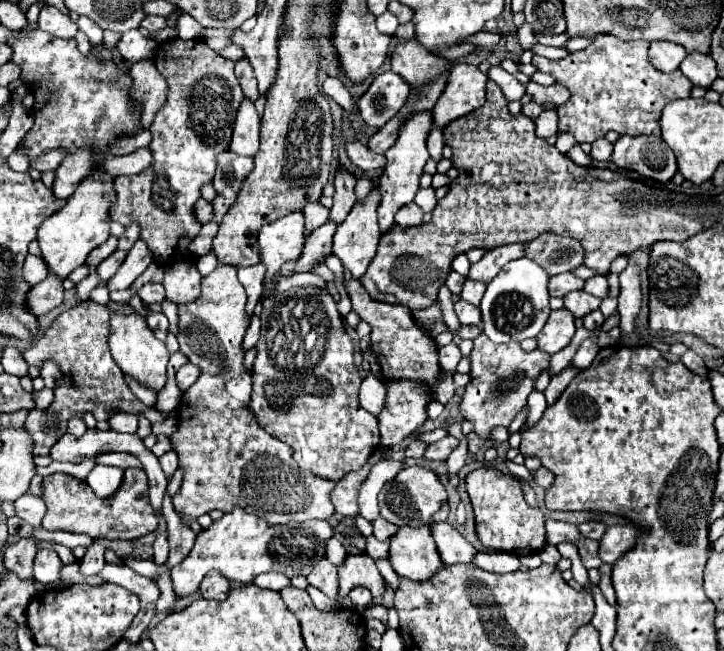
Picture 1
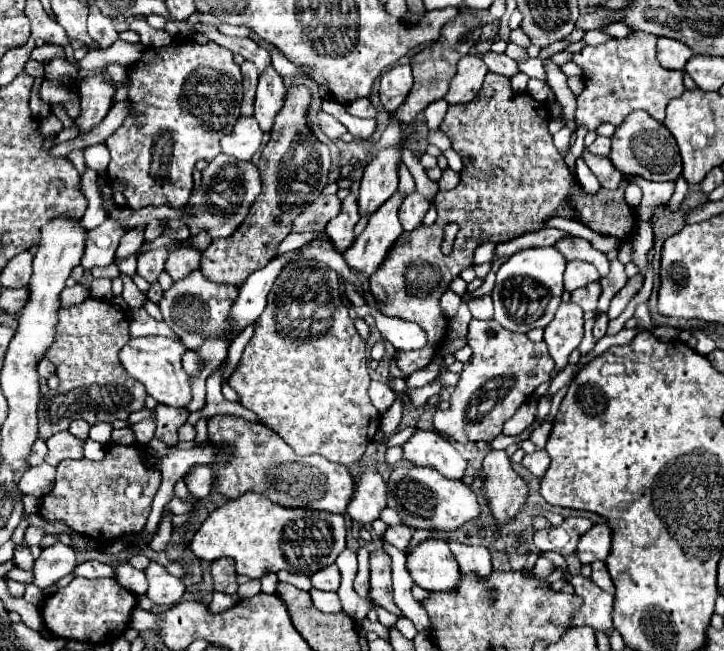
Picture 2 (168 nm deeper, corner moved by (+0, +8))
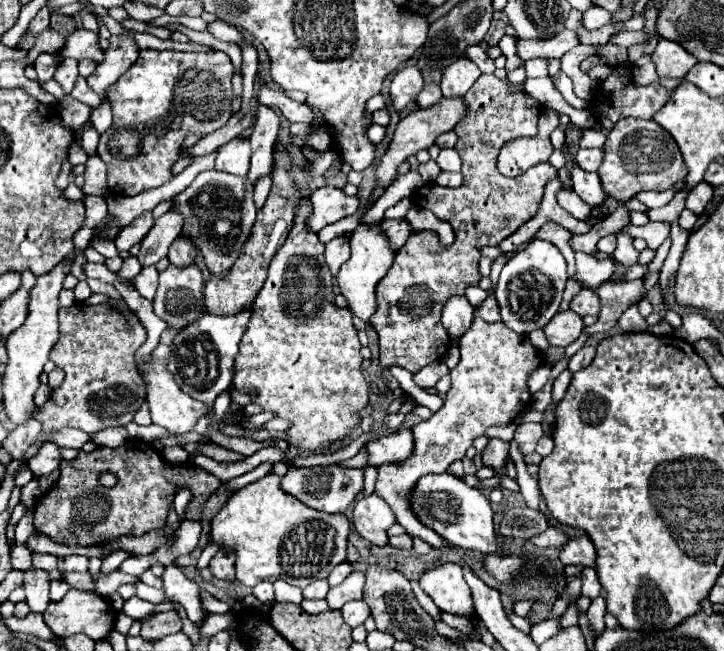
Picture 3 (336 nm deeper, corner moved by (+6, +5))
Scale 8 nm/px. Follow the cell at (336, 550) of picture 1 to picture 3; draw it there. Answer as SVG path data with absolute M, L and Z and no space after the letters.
M347 602L347 604L341 608L341 614L343 614L345 622L347 622L351 628L355 628L355 626L361 626L361 624L367 620L369 608L367 608L367 604L363 604L363 602Z

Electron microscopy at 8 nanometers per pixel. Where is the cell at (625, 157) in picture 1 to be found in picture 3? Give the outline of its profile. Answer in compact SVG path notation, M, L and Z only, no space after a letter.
M621 118L607 134L605 158L599 168L605 192L617 200L629 200L641 190L669 190L675 182L687 176L681 152L675 140L653 120Z

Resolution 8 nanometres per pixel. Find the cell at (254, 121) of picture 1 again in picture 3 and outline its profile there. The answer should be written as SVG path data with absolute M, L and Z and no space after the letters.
M233 138L221 148L217 148L215 168L225 170L237 176L247 176L251 160L251 142L249 138Z

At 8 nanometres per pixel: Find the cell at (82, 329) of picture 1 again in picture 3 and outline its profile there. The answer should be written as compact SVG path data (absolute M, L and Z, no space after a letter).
M73 304L59 308L59 340L49 358L65 372L65 380L35 412L35 420L41 422L43 432L51 434L61 428L79 428L95 434L111 426L129 424L145 402L143 380L135 372L133 360L145 340L147 332L143 324L123 304Z

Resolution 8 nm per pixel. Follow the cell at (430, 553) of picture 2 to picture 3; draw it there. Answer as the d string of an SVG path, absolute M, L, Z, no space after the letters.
M443 562L431 570L425 570L419 578L419 584L441 610L451 614L475 612L471 592L463 580L459 564Z

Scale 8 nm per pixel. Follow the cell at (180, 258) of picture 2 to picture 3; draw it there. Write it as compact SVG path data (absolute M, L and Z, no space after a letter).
M179 236L175 240L175 244L171 244L169 248L169 262L177 268L185 268L185 266L191 266L193 260L195 260L195 254L197 254L197 248L195 244L191 244L191 240Z

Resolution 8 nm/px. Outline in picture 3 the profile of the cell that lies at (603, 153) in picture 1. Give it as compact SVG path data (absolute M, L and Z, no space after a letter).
M589 148L589 150L579 150L575 158L583 170L587 172L597 172L599 164L603 160L603 148Z

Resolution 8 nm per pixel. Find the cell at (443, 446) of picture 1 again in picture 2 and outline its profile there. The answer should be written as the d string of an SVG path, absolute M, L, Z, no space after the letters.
M417 429L413 437L403 445L403 459L419 467L433 467L445 477L463 479L467 459L463 459L447 439L433 431Z

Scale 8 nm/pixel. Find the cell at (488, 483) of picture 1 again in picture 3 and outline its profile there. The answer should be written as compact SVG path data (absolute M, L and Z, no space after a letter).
M491 438L483 450L483 464L493 470L503 470L507 458L509 458L509 444L499 438Z

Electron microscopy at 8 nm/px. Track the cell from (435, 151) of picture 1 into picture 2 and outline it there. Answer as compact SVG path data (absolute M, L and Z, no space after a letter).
M441 99L441 101L433 101L433 103L425 109L425 119L427 119L427 127L429 127L429 131L439 129L439 125L441 125L445 113L447 113L447 107L449 107L447 101Z

